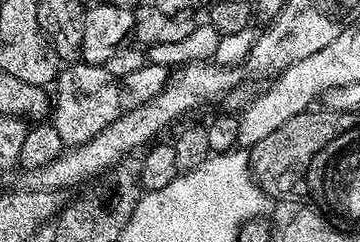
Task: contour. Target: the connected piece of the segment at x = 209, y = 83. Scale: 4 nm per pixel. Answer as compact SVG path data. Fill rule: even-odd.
M211 60L196 61L179 66L169 76L166 87L150 99L150 103L142 103L142 107L134 107L134 111L126 111L114 123L102 127L94 139L90 139L81 145L73 145L65 148L54 163L46 163L35 174L35 184L42 189L55 189L57 191L69 191L75 185L80 185L90 177L105 174L113 165L117 165L123 157L135 154L143 150L158 133L167 125L172 125L176 117L182 117L194 109L200 109L211 101L227 98L228 94L237 88L240 81L239 68L230 65L217 65Z

